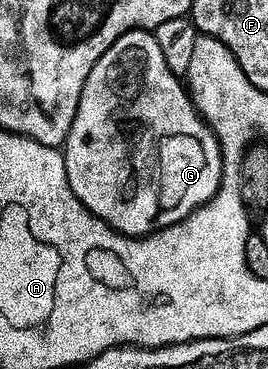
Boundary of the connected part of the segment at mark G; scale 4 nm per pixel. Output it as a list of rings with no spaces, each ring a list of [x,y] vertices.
[[[130,31],[124,37],[120,37],[120,41],[116,41],[116,45],[112,45],[112,49],[108,49],[108,53],[100,57],[96,69],[92,69],[92,77],[88,77],[88,85],[84,85],[84,93],[80,97],[78,116],[64,144],[64,158],[68,169],[68,185],[72,193],[76,193],[78,200],[97,219],[103,219],[113,231],[126,235],[130,239],[141,239],[144,235],[153,235],[158,228],[175,227],[177,223],[184,222],[189,215],[196,213],[203,205],[211,203],[222,187],[224,170],[222,145],[203,119],[202,114],[198,112],[198,108],[195,107],[187,84],[179,76],[174,75],[172,69],[168,69],[168,61],[164,61],[164,52],[161,51],[154,34],[148,31]]]

